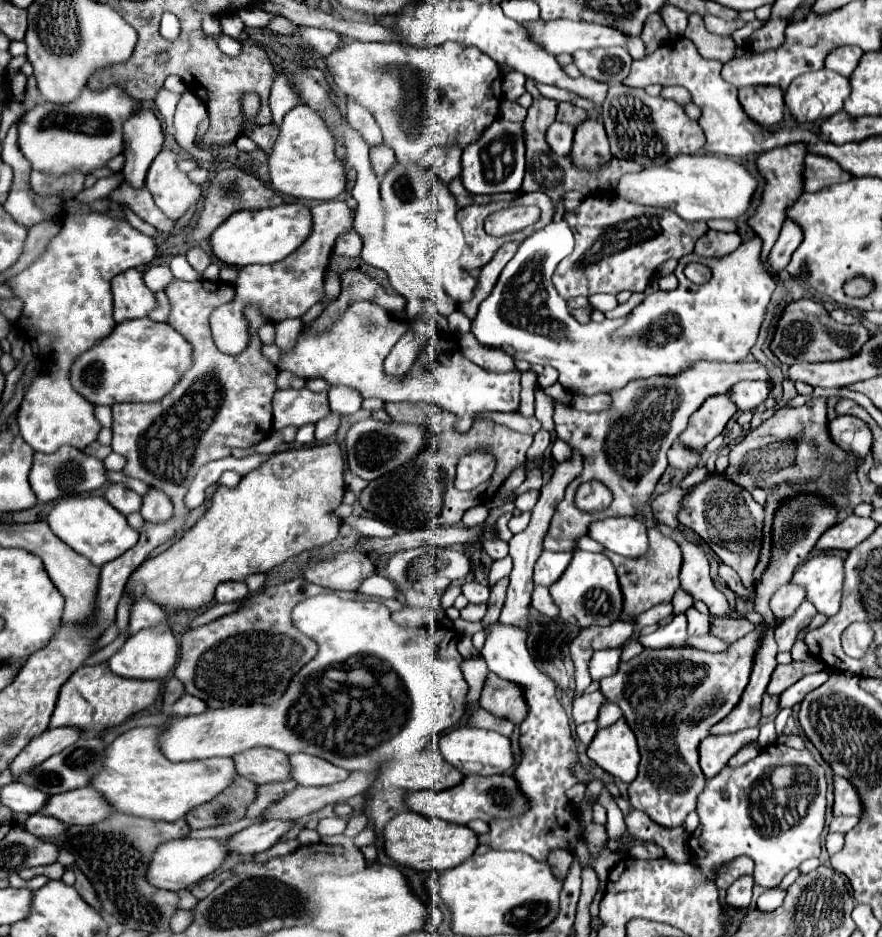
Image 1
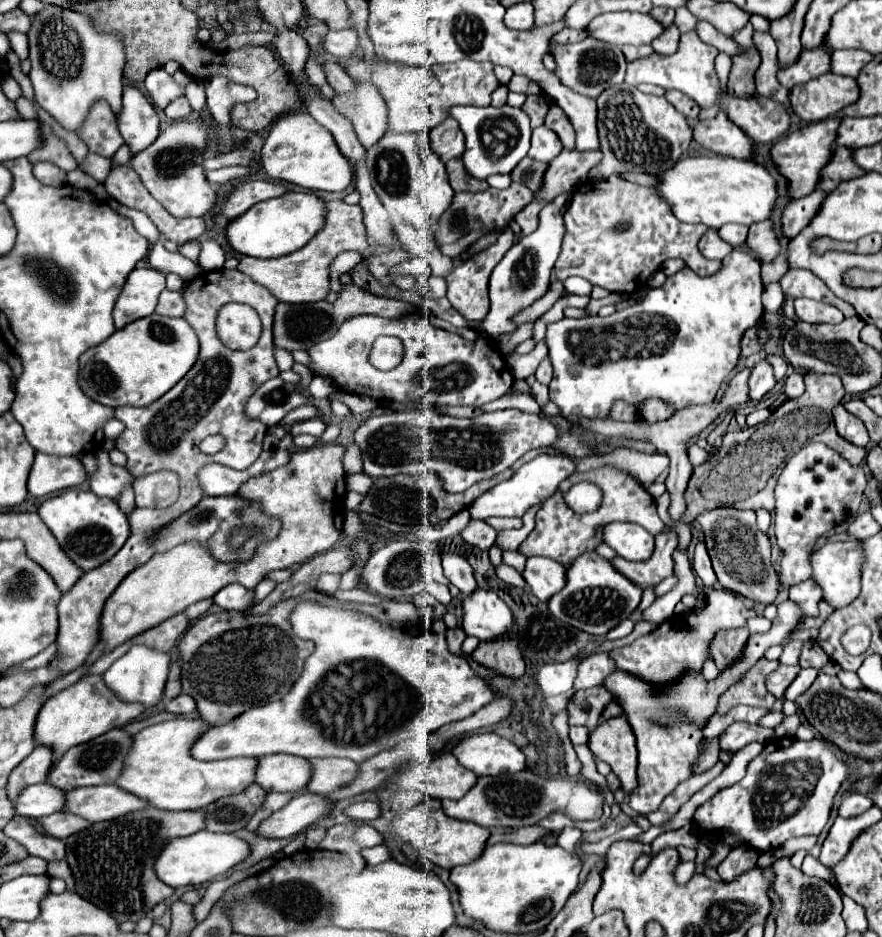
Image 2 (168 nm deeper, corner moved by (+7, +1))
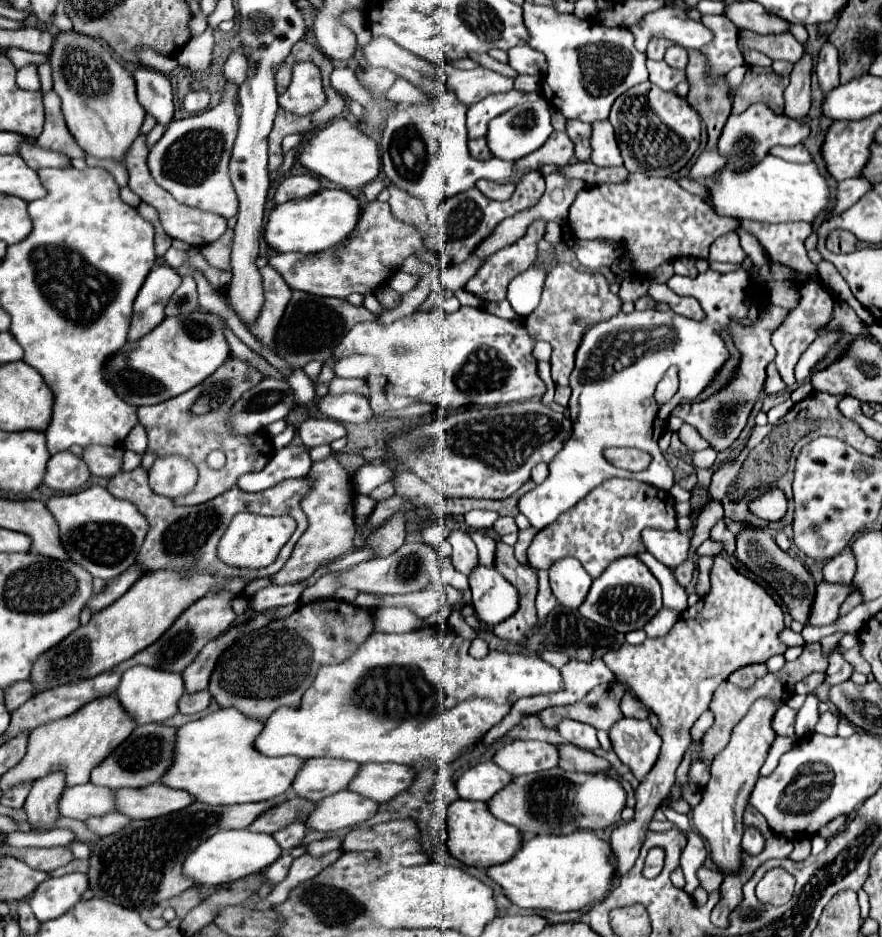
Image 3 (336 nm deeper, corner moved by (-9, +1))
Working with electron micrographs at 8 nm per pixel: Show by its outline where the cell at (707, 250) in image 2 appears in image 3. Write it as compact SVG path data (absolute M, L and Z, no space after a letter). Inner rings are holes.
M726 233L724 237L718 237L710 245L710 257L714 261L724 261L724 263L742 263L746 259L746 253L740 247L738 235L736 233Z

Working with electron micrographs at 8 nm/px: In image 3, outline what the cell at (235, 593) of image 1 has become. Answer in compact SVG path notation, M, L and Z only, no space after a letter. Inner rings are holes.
M300 583L294 585L270 585L264 587L260 591L256 591L254 595L248 597L248 607L256 613L262 613L266 609L276 609L276 607L284 607L284 605L292 605L300 599L302 595L302 587Z

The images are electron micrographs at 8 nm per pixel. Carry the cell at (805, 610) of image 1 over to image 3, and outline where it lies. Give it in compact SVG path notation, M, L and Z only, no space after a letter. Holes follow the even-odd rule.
M844 549L838 557L830 559L824 569L822 569L822 575L824 575L824 581L828 583L840 583L840 585L848 585L854 577L854 557L850 553L850 549Z

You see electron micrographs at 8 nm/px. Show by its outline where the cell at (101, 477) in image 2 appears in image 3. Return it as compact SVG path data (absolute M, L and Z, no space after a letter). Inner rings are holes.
M90 445L84 449L84 461L90 467L92 475L112 479L116 473L122 471L122 447L102 447L102 445Z

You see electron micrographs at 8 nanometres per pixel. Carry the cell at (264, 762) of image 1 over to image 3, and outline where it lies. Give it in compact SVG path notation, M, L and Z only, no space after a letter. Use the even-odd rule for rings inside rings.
M308 759L304 761L300 773L296 773L292 791L316 803L336 791L346 789L358 767L358 763L344 759Z

